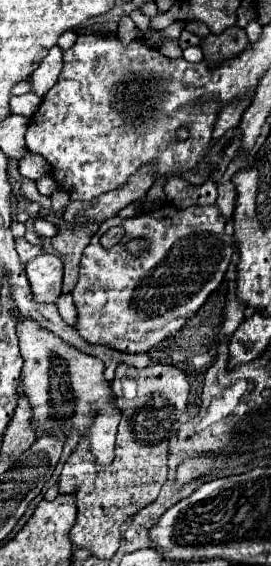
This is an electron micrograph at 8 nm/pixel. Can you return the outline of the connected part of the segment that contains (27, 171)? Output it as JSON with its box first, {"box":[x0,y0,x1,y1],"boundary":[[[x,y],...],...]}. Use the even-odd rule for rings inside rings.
{"box":[19,151,51,181],"boundary":[[[27,151],[27,153],[19,159],[19,173],[21,173],[23,177],[31,179],[31,181],[41,179],[41,177],[47,175],[49,171],[51,171],[49,163],[47,163],[41,155],[37,155],[37,153]]]}

